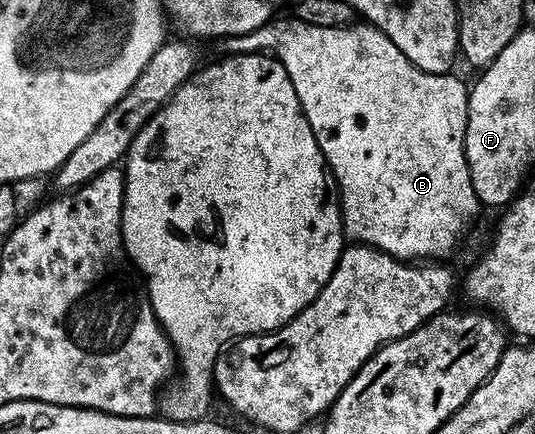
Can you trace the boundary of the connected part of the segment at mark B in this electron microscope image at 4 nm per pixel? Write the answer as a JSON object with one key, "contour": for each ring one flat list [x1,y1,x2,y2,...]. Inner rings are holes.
{"contour":[[295,18,280,19,273,19,258,30,248,32,245,36,223,37,222,44,225,48,223,51,228,54,241,52,271,54,286,66,286,74,290,74,290,82,294,82,298,102,314,130,314,138,322,150,324,159,328,161,328,171,336,181,340,194,340,216,344,220,345,237,357,245,376,248,379,252,386,253,387,256,394,256,405,262,424,262,429,258,444,258,440,256,450,255,459,246,464,231,472,224,472,219,482,211,480,199,474,194,474,186,470,182,470,170,464,149,466,126,468,125,469,94,466,84,464,88,463,82,456,77,456,74,446,72,430,74,426,70,414,66,414,62,410,62,410,58,406,58,406,54,402,54,402,50,398,50,398,46,394,46,394,42,390,42,386,33,370,23,357,22,349,24,348,27,331,28,330,26,308,25]]}

